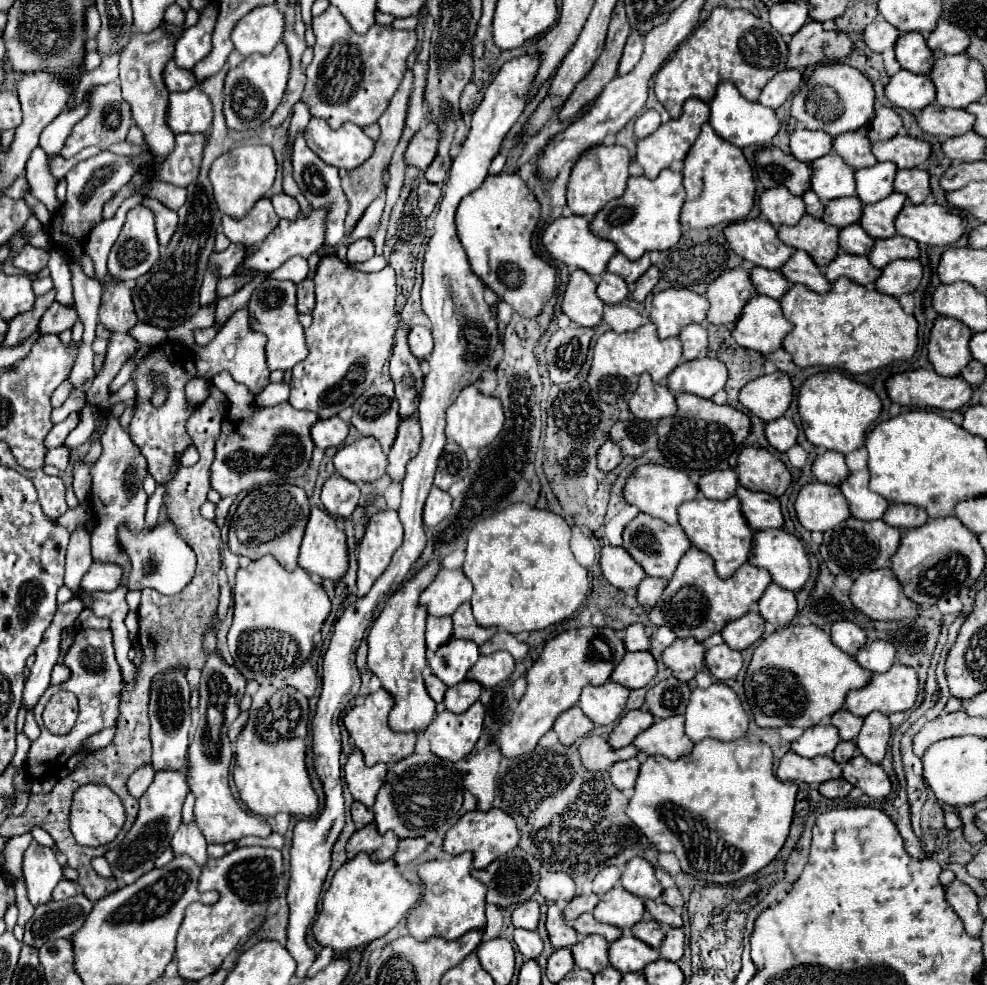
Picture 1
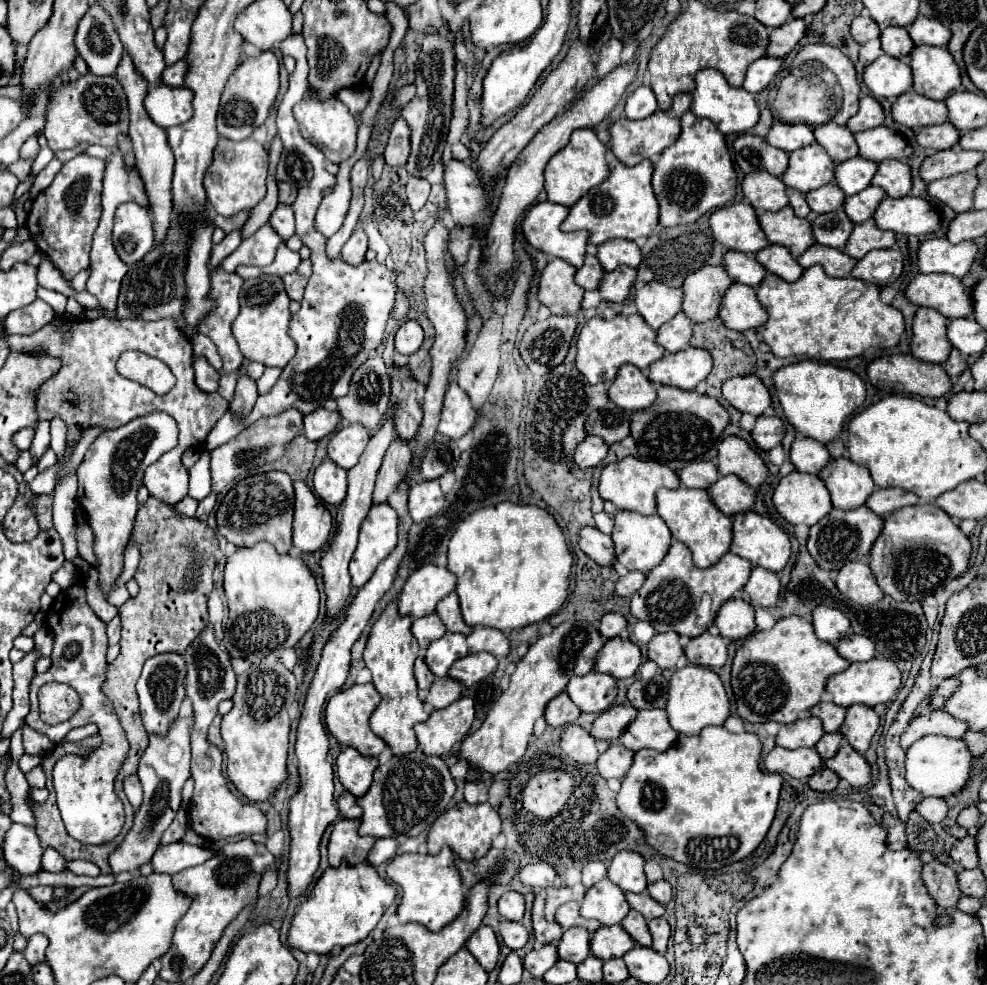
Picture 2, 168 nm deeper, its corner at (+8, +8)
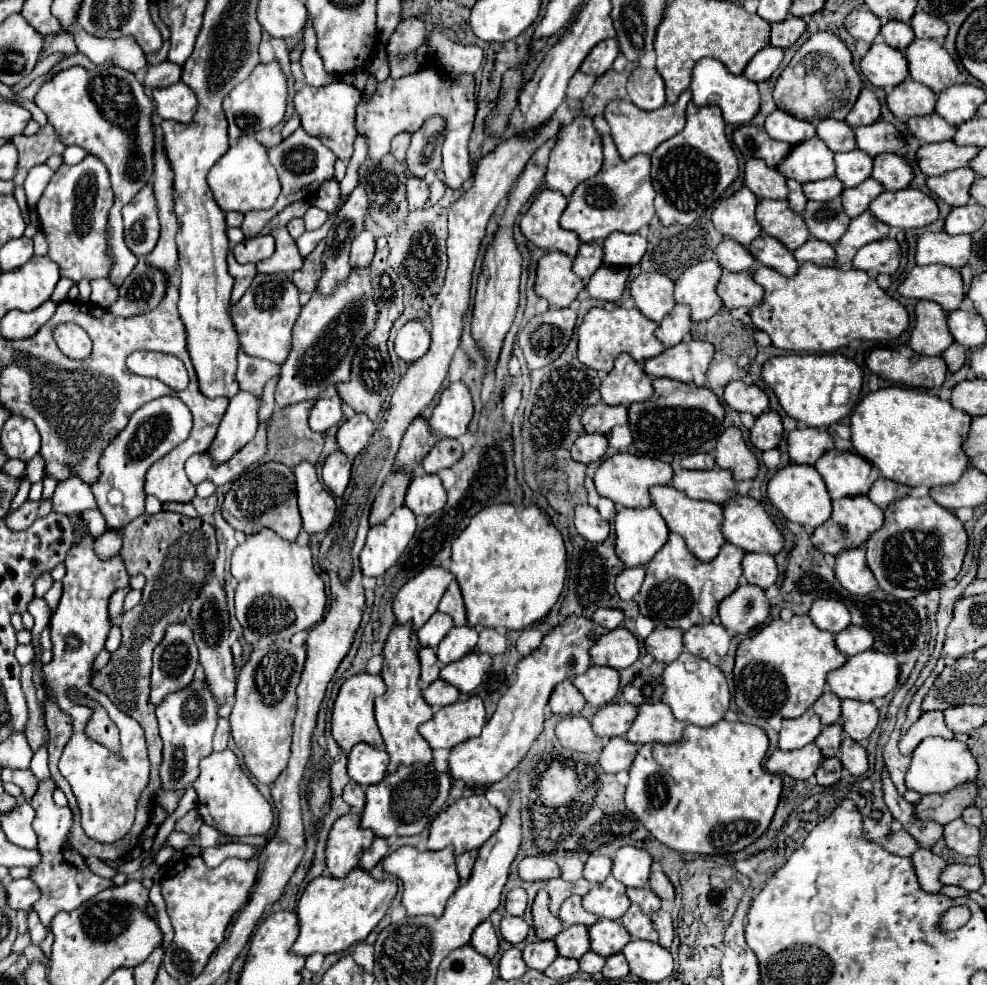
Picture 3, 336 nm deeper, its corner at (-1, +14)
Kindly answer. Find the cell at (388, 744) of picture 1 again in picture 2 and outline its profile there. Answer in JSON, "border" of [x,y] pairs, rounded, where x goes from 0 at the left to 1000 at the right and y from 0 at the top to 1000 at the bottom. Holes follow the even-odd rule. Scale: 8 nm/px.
{"border":[[[359,694],[355,698],[351,698],[351,701],[340,703],[332,711],[330,721],[328,721],[328,733],[330,733],[332,741],[334,741],[334,745],[344,755],[361,759],[367,768],[383,768],[391,759],[391,755],[373,737],[373,729],[379,723],[379,719],[383,717],[383,713],[385,713],[385,705],[381,703],[379,694],[367,694],[367,696]]]}

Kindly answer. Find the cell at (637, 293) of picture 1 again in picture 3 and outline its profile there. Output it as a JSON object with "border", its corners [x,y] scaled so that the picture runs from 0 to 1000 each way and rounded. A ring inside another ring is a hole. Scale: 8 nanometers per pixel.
{"border":[[[609,270],[609,274],[605,274],[597,284],[595,296],[599,298],[599,303],[605,305],[625,307],[635,290],[635,282],[637,282],[635,270]]]}

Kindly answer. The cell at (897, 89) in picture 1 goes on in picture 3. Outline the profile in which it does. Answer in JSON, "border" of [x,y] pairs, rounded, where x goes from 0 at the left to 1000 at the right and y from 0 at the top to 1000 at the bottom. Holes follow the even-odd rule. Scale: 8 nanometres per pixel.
{"border":[[[897,43],[882,47],[878,57],[872,61],[872,73],[884,87],[897,91],[921,79],[919,59],[911,51],[897,47]]]}

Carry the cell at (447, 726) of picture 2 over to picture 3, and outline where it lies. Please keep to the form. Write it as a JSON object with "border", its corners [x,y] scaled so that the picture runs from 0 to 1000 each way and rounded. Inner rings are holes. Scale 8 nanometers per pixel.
{"border":[[[481,705],[467,709],[461,715],[455,715],[441,723],[441,727],[425,737],[425,745],[433,755],[441,759],[453,759],[485,747],[491,737],[491,719],[489,711]]]}

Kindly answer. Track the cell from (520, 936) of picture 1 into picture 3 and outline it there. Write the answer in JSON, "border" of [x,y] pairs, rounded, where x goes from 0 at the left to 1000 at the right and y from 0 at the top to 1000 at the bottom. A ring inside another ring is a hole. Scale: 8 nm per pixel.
{"border":[[[512,928],[510,934],[508,934],[508,950],[518,956],[518,958],[526,958],[534,952],[534,946],[536,946],[536,940],[530,932],[526,930],[518,930],[518,928]]]}

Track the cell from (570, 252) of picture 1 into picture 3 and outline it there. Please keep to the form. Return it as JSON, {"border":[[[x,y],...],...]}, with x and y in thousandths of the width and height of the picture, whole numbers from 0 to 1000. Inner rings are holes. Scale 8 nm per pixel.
{"border":[[[552,191],[538,207],[538,211],[528,221],[530,240],[546,252],[566,254],[583,262],[589,250],[589,244],[579,234],[570,234],[566,227],[568,217],[572,215],[574,201],[566,195]]]}

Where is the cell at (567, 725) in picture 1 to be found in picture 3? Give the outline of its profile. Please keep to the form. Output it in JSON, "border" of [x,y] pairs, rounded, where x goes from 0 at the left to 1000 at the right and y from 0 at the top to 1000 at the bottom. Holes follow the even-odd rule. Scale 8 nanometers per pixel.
{"border":[[[579,690],[568,692],[568,694],[560,701],[558,711],[556,711],[556,719],[560,721],[560,725],[566,725],[566,727],[587,725],[593,715],[595,715],[595,713],[593,713],[591,705],[579,694]]]}

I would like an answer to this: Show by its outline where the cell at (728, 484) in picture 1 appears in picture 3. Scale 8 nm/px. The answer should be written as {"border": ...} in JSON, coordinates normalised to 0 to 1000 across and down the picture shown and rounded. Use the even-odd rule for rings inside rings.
{"border":[[[698,461],[690,467],[690,473],[694,477],[722,477],[726,471],[722,469],[720,461]]]}

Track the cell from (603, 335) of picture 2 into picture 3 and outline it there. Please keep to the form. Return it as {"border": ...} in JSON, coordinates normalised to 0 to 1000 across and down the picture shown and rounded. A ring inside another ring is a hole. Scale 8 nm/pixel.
{"border":[[[631,311],[623,313],[623,315],[613,315],[613,313],[599,313],[595,317],[595,321],[591,323],[591,329],[585,335],[587,341],[587,357],[585,363],[605,376],[605,378],[617,378],[621,376],[621,368],[625,363],[625,359],[639,359],[645,368],[653,368],[656,363],[664,363],[666,359],[670,359],[674,355],[674,351],[670,347],[666,347],[664,343],[664,335],[666,335],[666,327],[653,323],[645,313],[635,315]]]}

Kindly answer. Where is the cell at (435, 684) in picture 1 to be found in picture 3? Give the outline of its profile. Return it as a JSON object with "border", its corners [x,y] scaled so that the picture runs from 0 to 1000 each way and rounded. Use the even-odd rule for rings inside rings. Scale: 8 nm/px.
{"border":[[[427,658],[425,660],[425,670],[427,670],[427,696],[435,696],[445,688],[447,674],[437,658]]]}

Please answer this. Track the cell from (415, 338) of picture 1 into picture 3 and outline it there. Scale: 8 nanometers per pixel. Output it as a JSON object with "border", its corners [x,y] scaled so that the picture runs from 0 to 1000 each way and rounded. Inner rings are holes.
{"border":[[[416,325],[402,337],[400,357],[404,359],[406,365],[420,368],[435,355],[435,349],[437,349],[437,339],[433,331],[425,325]]]}

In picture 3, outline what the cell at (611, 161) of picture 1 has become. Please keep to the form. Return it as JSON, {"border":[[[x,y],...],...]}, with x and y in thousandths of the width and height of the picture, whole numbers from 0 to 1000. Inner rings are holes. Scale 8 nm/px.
{"border":[[[585,118],[576,128],[570,128],[564,138],[566,138],[566,142],[564,142],[564,148],[558,152],[552,185],[554,185],[556,193],[564,193],[572,201],[576,201],[589,185],[593,185],[595,181],[601,181],[601,177],[605,177],[605,173],[609,173],[611,144],[609,144],[609,136],[601,128],[601,122],[595,118]]]}

